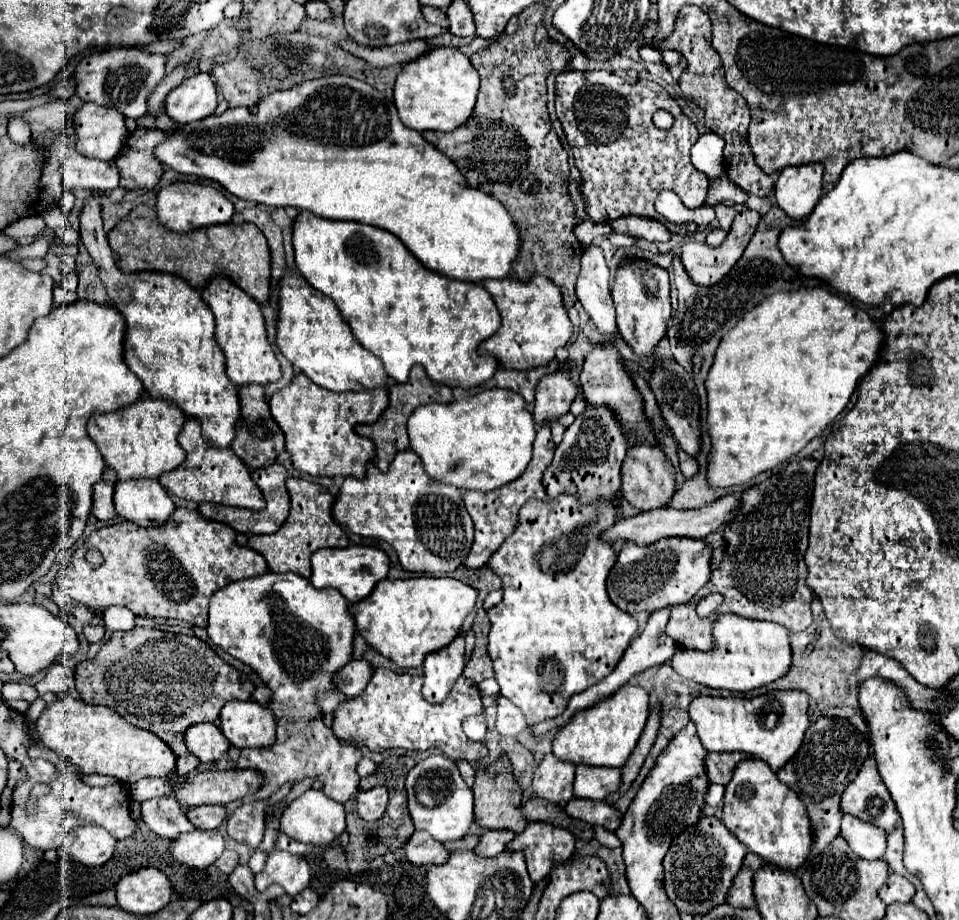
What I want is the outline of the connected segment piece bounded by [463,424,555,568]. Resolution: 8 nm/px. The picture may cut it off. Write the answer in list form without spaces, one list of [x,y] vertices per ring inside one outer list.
[[[543,424],[537,430],[537,440],[533,444],[533,458],[529,462],[529,468],[523,472],[521,478],[513,480],[513,484],[505,484],[505,488],[497,488],[497,492],[465,492],[465,506],[475,522],[475,542],[473,548],[465,560],[465,566],[469,568],[481,568],[487,564],[487,560],[491,558],[491,554],[505,542],[505,538],[515,530],[517,526],[517,514],[519,508],[531,500],[531,498],[539,498],[539,500],[547,500],[545,494],[545,486],[541,484],[541,476],[545,472],[545,466],[551,464],[553,460],[553,452],[555,452],[555,444],[551,438],[551,424]]]

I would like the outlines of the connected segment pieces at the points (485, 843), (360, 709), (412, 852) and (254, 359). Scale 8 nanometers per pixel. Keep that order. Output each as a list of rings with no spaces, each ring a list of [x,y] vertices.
[[[487,830],[481,836],[481,842],[477,844],[477,854],[479,856],[497,856],[505,850],[505,846],[513,840],[513,832],[511,830]]]
[[[375,668],[369,684],[365,690],[345,700],[333,712],[333,734],[339,740],[353,742],[359,746],[367,746],[373,752],[383,752],[389,748],[403,748],[403,750],[439,750],[451,760],[465,758],[475,762],[487,756],[485,744],[477,744],[463,734],[463,720],[471,714],[479,714],[483,710],[481,692],[473,680],[459,678],[441,704],[429,704],[421,696],[421,676],[407,676],[391,672],[389,668]]]
[[[415,830],[413,836],[407,840],[405,852],[407,852],[407,860],[419,866],[445,864],[445,860],[449,858],[447,848],[443,844],[437,844],[437,840],[429,836],[429,832],[421,832],[421,830]]]
[[[209,280],[209,288],[201,290],[203,300],[211,306],[215,320],[217,320],[217,342],[227,360],[227,376],[237,386],[247,384],[269,384],[281,378],[281,366],[275,358],[271,344],[267,342],[267,332],[263,324],[263,314],[259,304],[247,294],[237,288],[231,280]]]

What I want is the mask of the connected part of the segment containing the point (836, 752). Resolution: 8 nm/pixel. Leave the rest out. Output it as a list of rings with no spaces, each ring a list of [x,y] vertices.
[[[819,716],[805,732],[805,740],[797,754],[777,770],[777,776],[783,784],[797,792],[797,796],[805,802],[807,814],[815,828],[817,852],[821,852],[829,842],[839,836],[841,826],[841,794],[855,780],[859,768],[865,758],[871,754],[869,742],[863,732],[859,732],[847,718],[835,716]]]

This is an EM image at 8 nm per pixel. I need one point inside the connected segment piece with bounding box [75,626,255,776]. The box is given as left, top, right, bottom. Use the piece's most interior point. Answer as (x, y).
(164, 682)

